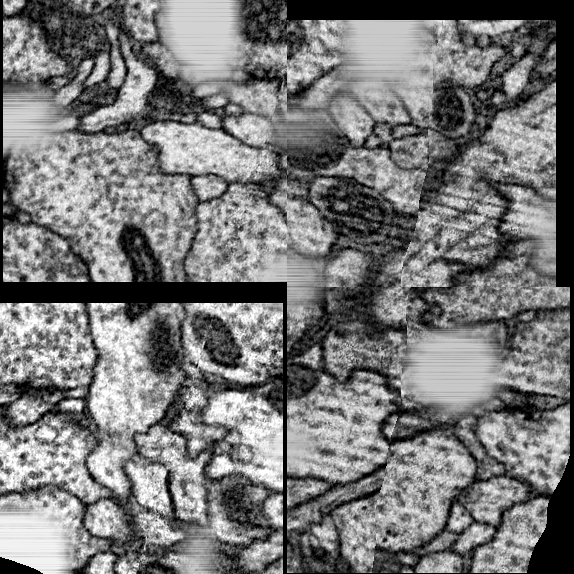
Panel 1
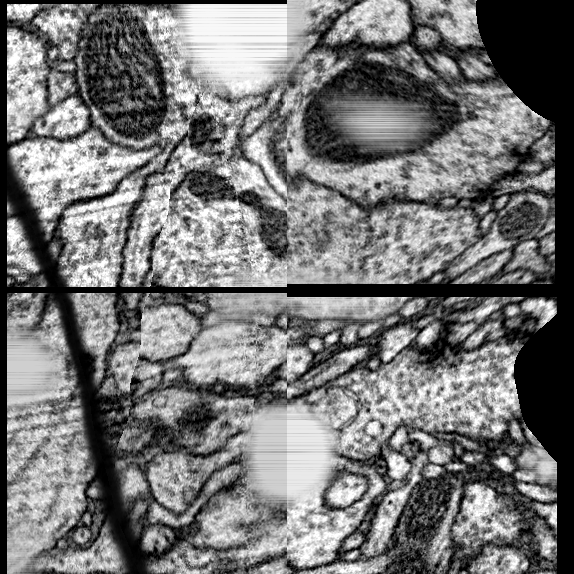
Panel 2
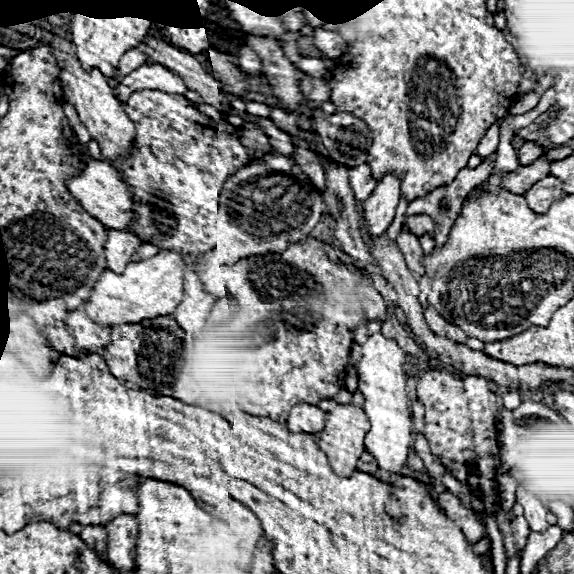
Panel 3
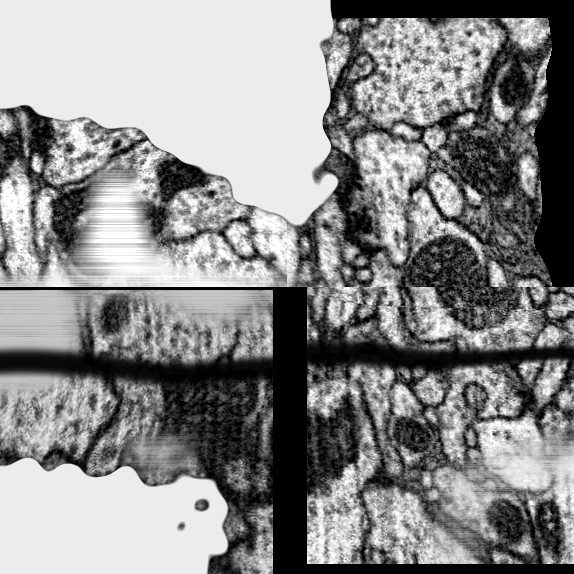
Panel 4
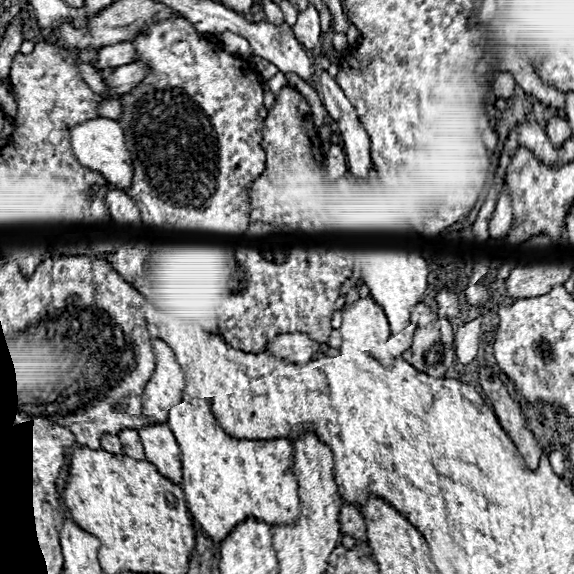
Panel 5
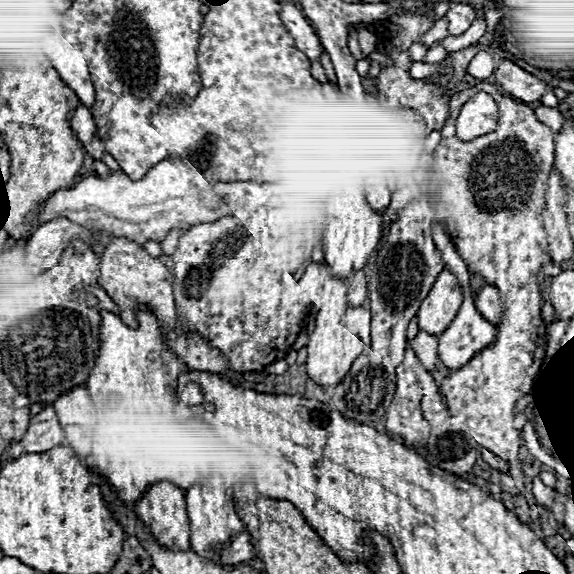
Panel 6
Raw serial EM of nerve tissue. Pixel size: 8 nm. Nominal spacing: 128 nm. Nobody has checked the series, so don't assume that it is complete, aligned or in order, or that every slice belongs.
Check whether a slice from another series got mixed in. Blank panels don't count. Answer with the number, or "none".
none

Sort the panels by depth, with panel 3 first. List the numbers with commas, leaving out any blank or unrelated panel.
3, 5, 2, 6, 1, 4

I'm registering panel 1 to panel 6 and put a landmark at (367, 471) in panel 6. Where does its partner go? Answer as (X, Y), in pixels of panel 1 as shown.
(451, 199)

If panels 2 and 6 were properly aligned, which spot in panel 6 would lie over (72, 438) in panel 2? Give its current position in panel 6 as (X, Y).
(410, 489)

